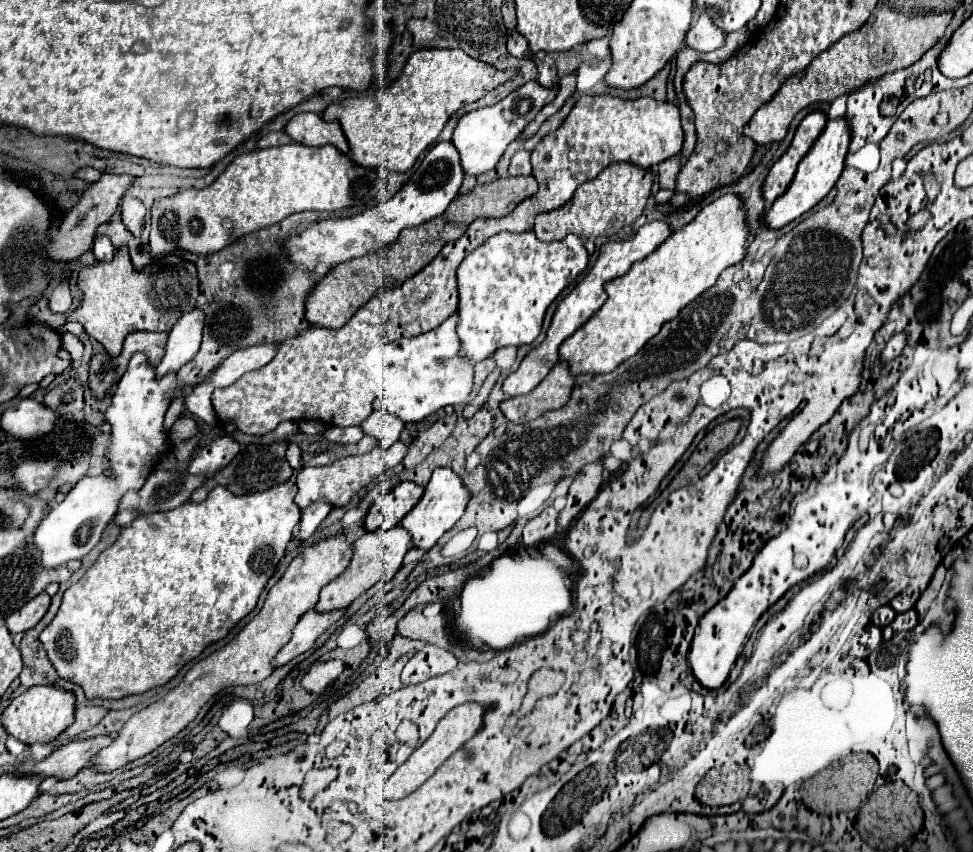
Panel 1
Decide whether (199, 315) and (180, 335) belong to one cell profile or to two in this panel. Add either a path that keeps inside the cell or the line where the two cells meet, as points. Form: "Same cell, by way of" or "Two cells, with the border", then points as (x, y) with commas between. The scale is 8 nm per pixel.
Same cell, by way of (187, 323)

